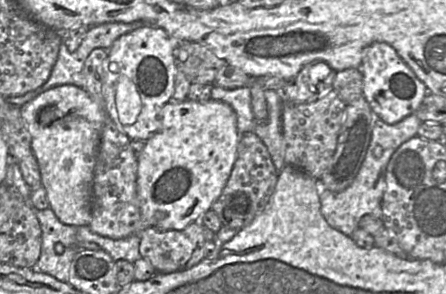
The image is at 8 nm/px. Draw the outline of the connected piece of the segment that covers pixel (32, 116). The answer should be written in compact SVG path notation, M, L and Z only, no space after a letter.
M64 84L50 88L22 105L21 115L31 135L32 153L40 167L50 208L65 224L89 225L93 178L105 111L84 88Z

